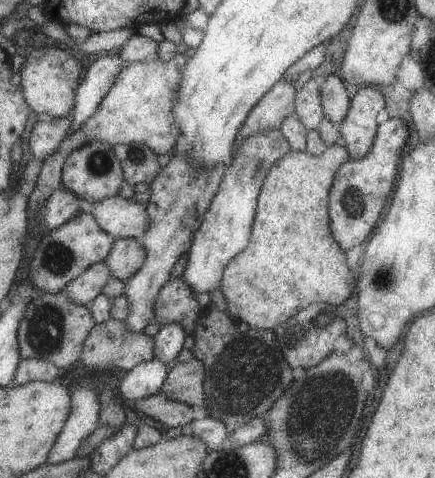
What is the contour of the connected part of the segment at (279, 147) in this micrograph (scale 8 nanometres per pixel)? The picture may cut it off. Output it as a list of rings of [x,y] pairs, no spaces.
[[[266,130],[256,132],[240,142],[240,146],[234,150],[234,158],[228,166],[224,166],[224,176],[220,180],[220,186],[202,216],[202,224],[192,236],[192,246],[186,252],[188,262],[184,268],[184,280],[192,292],[214,292],[222,280],[222,272],[226,264],[248,244],[250,224],[252,216],[256,214],[256,200],[264,182],[266,172],[270,166],[274,166],[282,156],[290,152],[290,146],[280,130]]]

